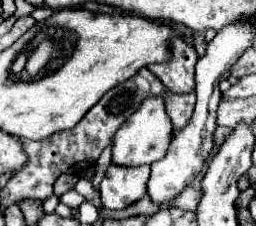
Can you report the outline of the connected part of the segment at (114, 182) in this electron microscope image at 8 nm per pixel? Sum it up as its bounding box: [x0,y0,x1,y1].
[99,164,151,210]

